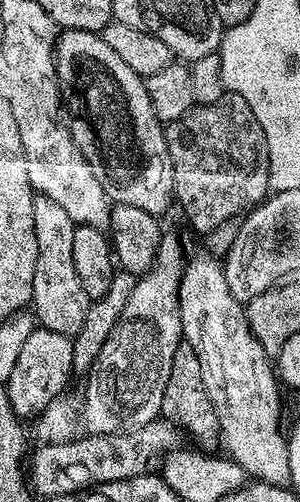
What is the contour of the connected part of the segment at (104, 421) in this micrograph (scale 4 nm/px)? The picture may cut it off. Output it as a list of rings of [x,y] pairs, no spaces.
[[[170,236],[163,237],[162,243],[158,245],[153,268],[135,281],[132,296],[128,296],[128,304],[124,312],[120,312],[120,320],[116,320],[108,340],[104,340],[100,356],[96,356],[89,370],[85,371],[86,387],[82,390],[82,406],[66,398],[67,396],[59,396],[55,402],[48,404],[48,408],[44,408],[44,412],[37,415],[32,422],[39,443],[73,442],[79,431],[87,435],[123,434],[126,430],[135,430],[153,422],[161,415],[164,384],[168,384],[168,372],[172,372],[172,356],[176,356],[178,343],[183,341],[178,307],[178,285],[182,279],[183,265],[184,257],[182,258],[177,240]]]

